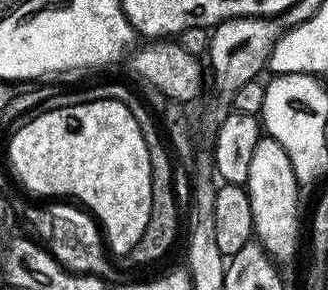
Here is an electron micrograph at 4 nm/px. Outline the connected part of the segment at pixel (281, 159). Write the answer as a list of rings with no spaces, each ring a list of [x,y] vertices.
[[[263,137],[255,145],[255,154],[251,157],[251,169],[247,173],[247,190],[251,201],[251,213],[253,214],[253,233],[256,240],[265,246],[265,250],[273,256],[274,260],[293,259],[297,255],[297,246],[301,243],[301,231],[303,235],[303,223],[301,227],[301,203],[297,200],[299,184],[295,177],[295,169],[291,169],[291,157],[279,145],[279,141]]]

